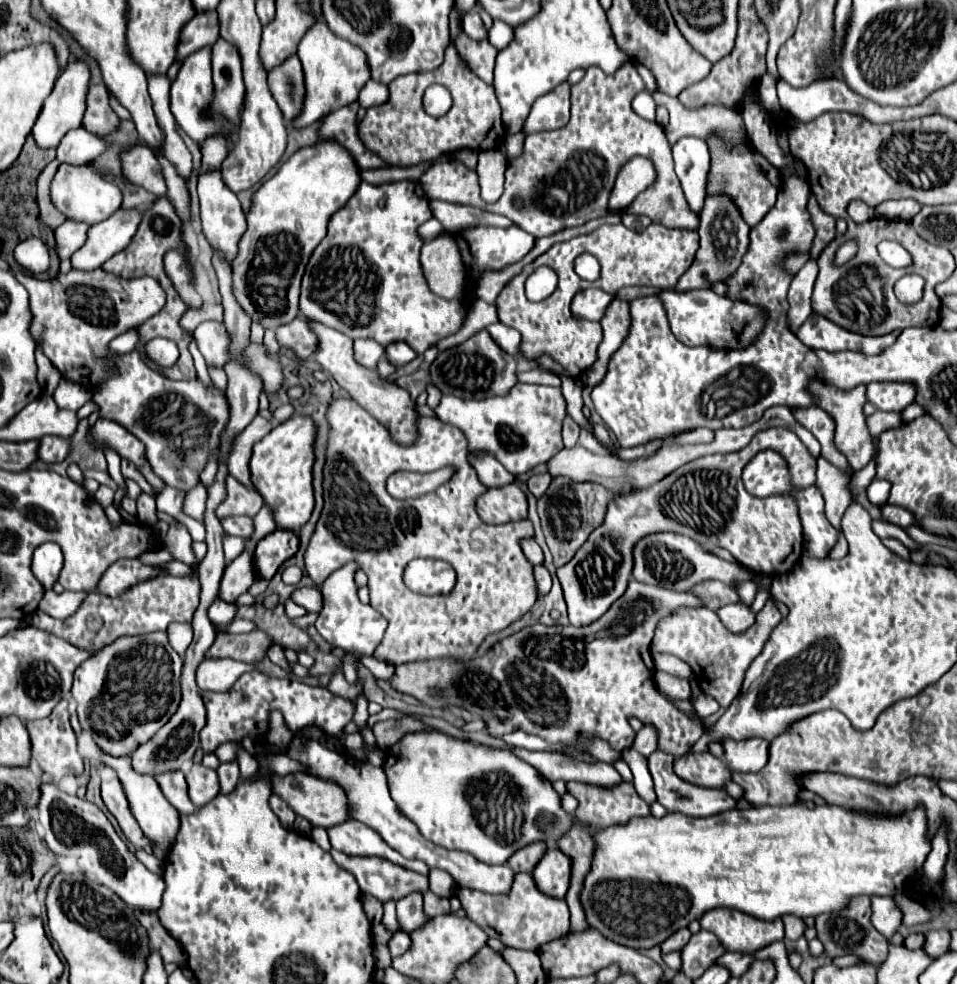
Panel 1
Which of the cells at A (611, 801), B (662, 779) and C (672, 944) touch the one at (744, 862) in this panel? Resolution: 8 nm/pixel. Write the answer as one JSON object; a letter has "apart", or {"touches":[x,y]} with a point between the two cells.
{"A":{"touches":[625,822]},"B":{"touches":[701,817]},"C":{"touches":[673,934]}}

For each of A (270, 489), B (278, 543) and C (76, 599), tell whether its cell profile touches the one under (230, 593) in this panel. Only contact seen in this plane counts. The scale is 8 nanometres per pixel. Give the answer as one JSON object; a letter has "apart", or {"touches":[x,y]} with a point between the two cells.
{"A":"apart","B":{"touches":[254,563]},"C":"apart"}

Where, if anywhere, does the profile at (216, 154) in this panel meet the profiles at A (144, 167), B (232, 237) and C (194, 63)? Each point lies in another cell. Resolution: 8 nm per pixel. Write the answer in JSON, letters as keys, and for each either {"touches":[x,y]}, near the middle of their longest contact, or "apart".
{"A":"apart","B":{"touches":[210,171]},"C":{"touches":[214,137]}}

